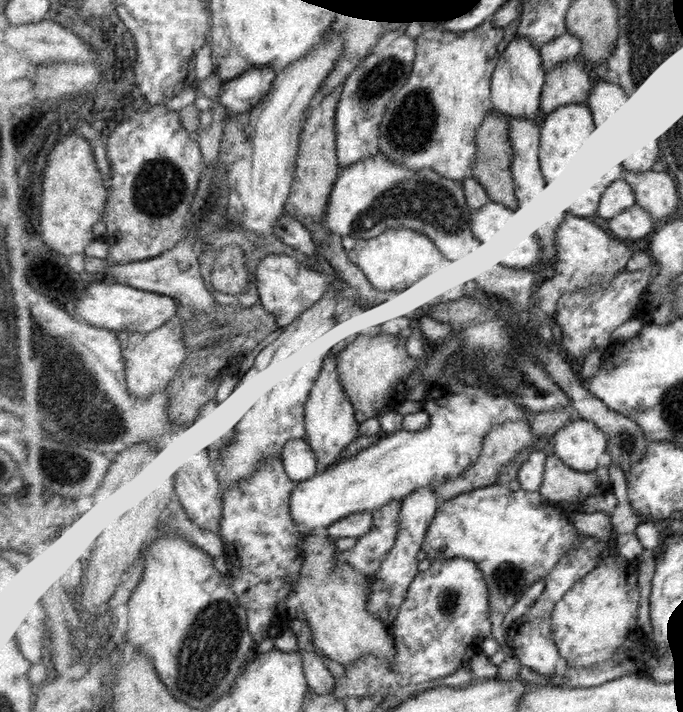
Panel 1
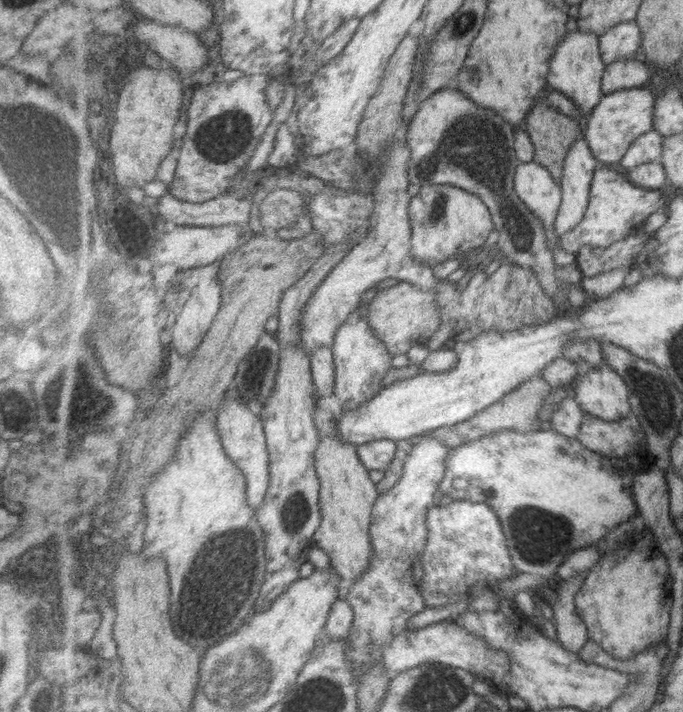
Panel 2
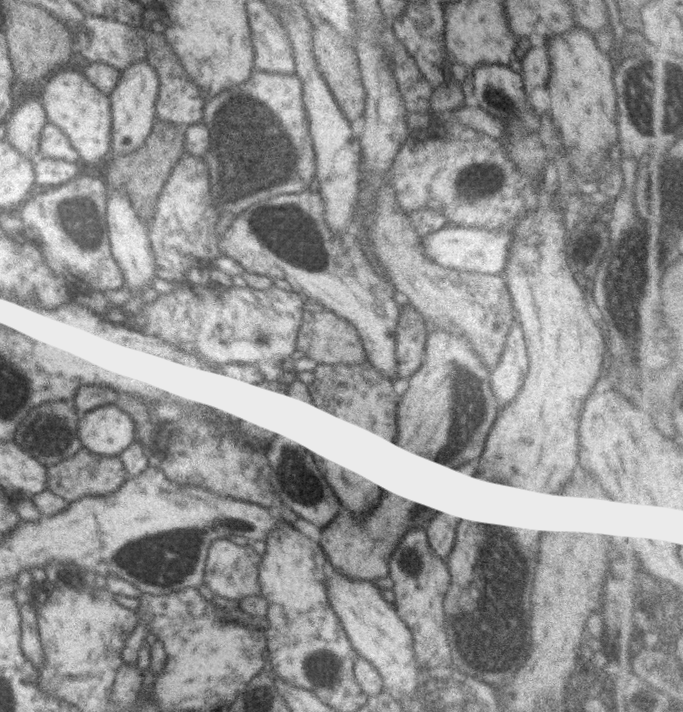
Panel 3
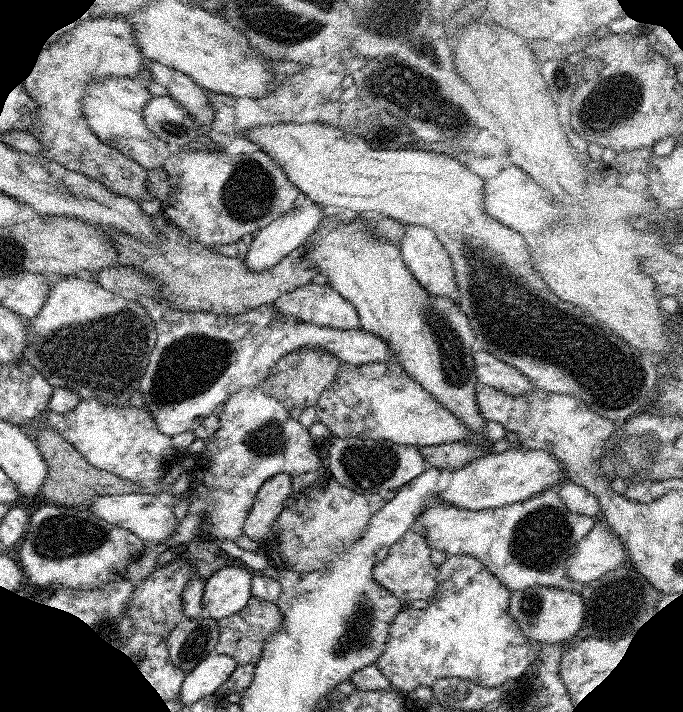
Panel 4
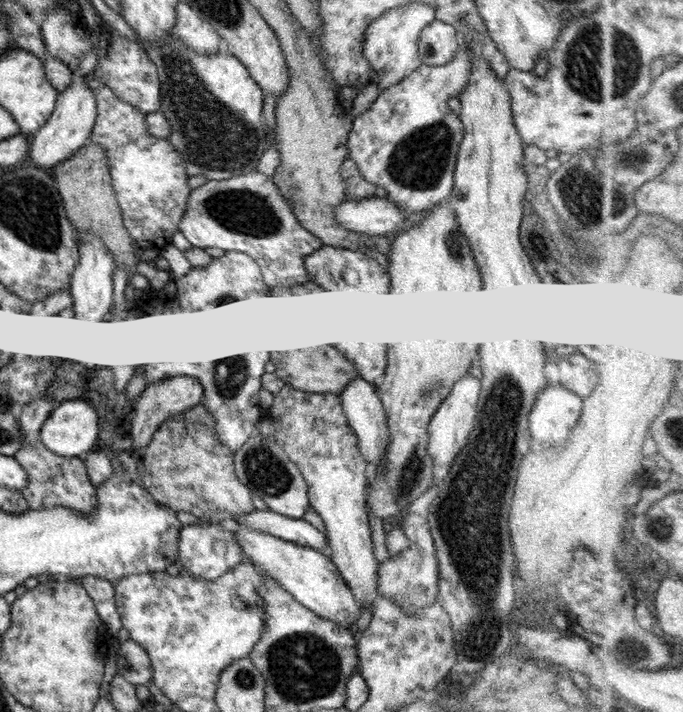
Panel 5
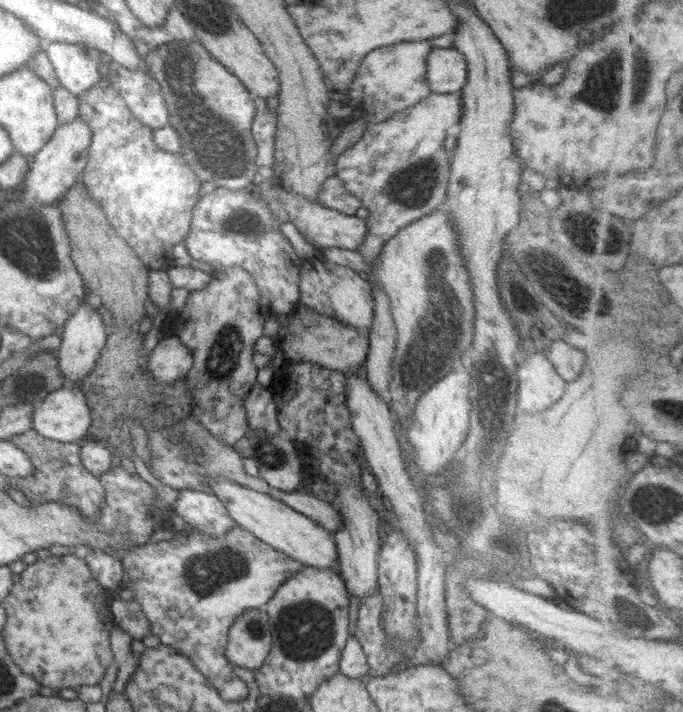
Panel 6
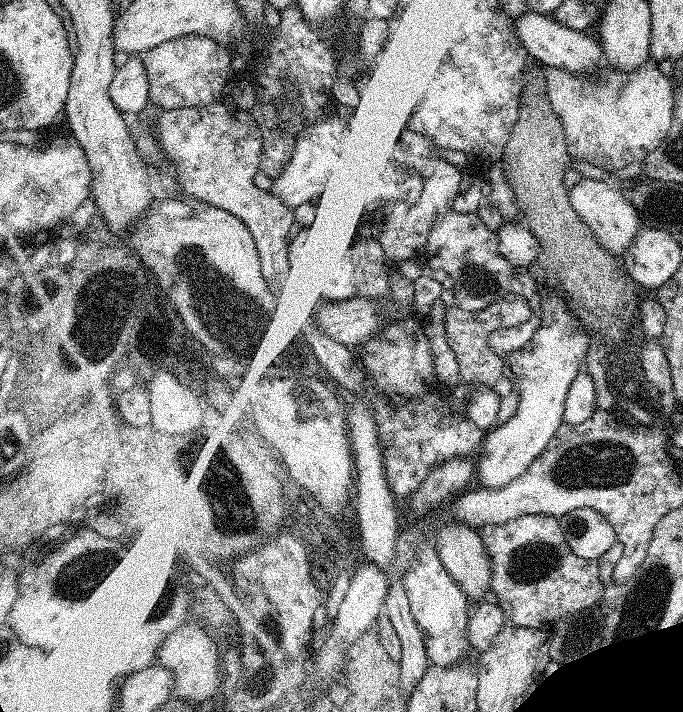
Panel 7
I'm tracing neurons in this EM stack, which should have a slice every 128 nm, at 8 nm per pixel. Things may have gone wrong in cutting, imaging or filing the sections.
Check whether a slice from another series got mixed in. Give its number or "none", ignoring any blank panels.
none

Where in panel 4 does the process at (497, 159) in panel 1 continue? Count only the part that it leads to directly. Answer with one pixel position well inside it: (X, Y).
(72, 482)

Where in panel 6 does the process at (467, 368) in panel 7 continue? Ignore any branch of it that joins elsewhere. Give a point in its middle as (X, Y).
(263, 413)

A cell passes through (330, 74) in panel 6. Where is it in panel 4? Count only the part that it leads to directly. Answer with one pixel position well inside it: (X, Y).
(106, 46)

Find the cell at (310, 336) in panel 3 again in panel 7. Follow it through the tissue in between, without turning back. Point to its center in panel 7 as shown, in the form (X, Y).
(353, 323)

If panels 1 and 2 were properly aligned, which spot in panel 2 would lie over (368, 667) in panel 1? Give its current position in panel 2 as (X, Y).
(385, 597)

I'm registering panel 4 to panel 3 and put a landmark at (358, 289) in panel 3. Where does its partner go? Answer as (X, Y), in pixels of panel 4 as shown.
(265, 327)

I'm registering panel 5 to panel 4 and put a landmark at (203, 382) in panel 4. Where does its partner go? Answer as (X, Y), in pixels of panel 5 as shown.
(242, 228)

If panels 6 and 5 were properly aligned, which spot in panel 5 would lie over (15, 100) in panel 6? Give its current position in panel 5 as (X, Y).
(11, 79)

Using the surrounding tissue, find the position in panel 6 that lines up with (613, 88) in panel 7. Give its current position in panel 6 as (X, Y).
(10, 259)

